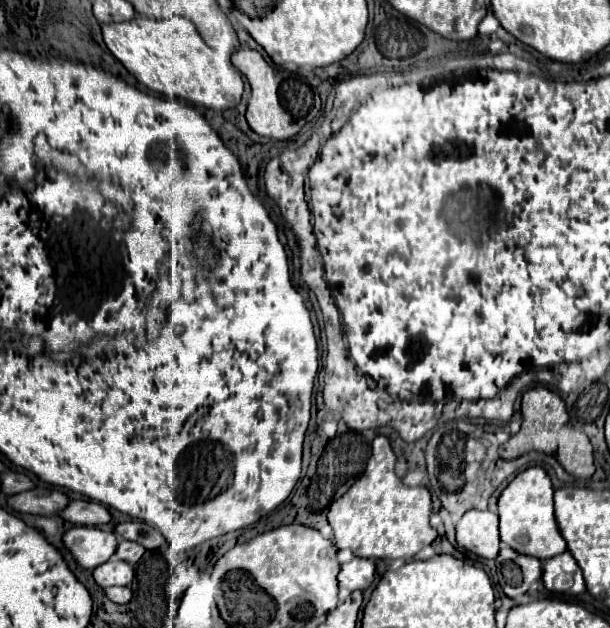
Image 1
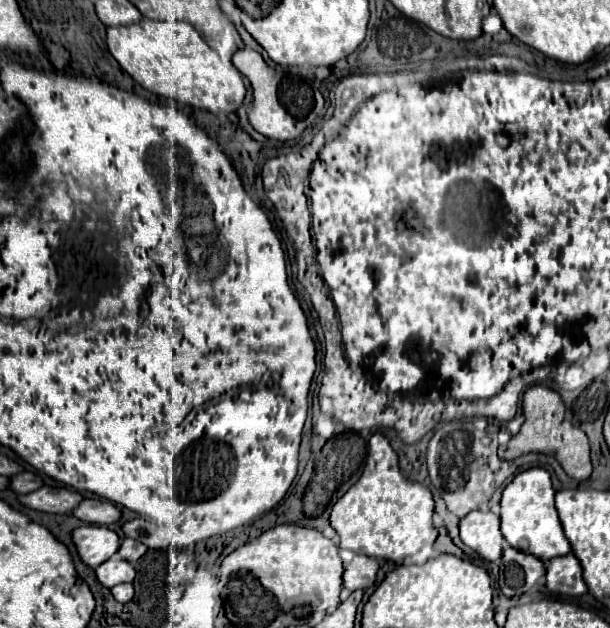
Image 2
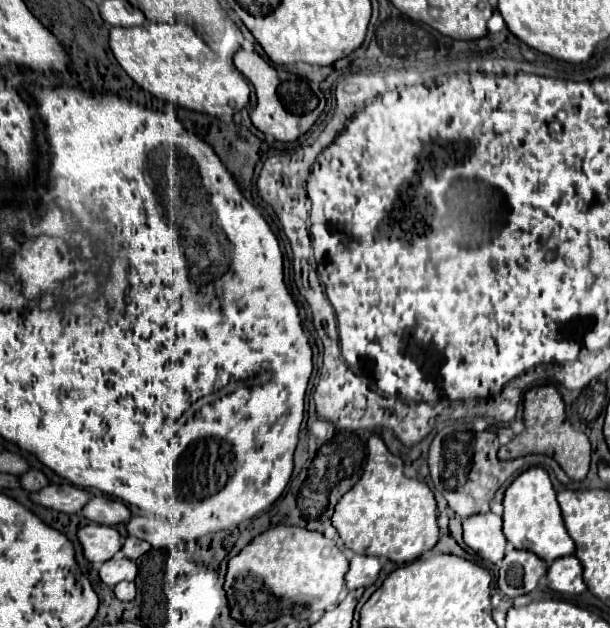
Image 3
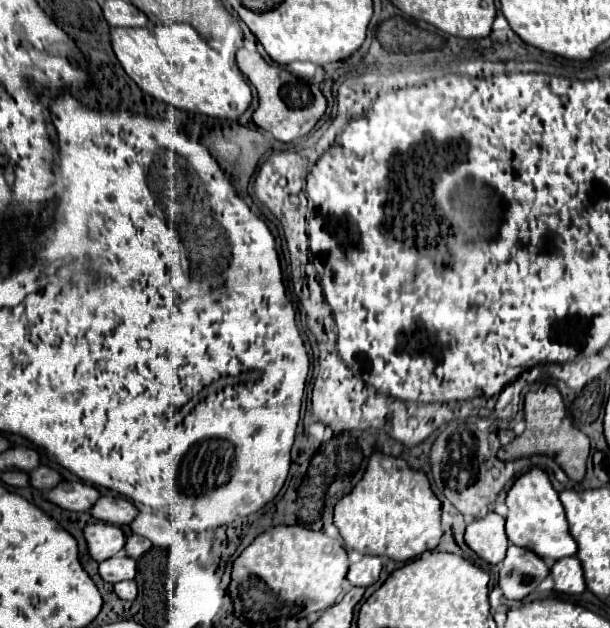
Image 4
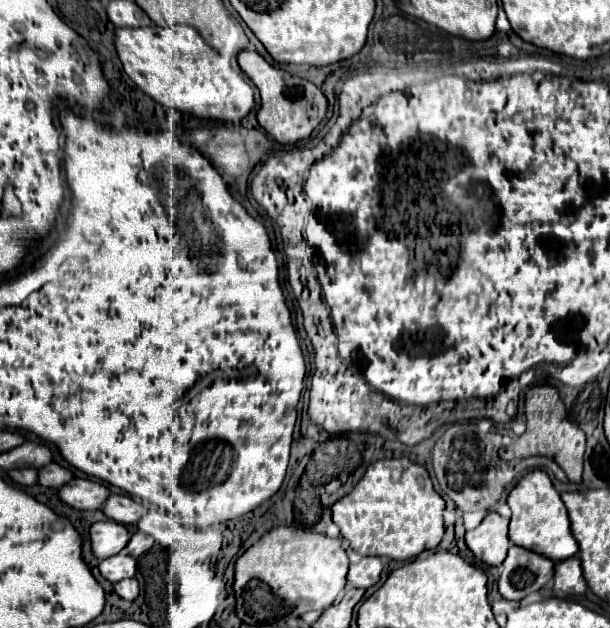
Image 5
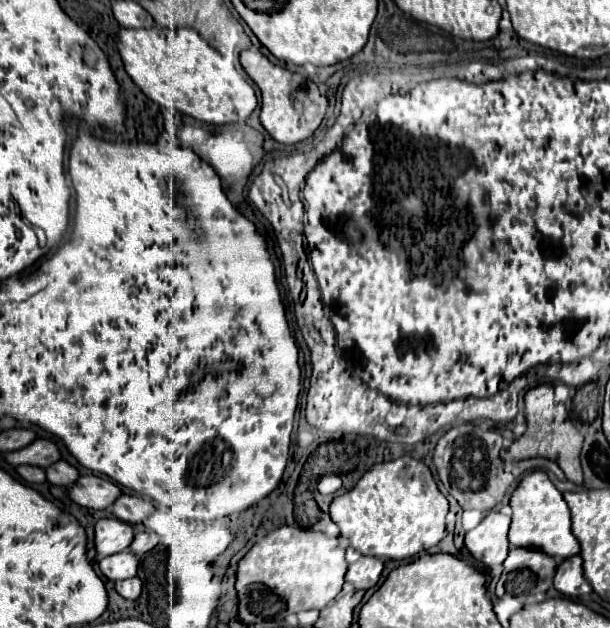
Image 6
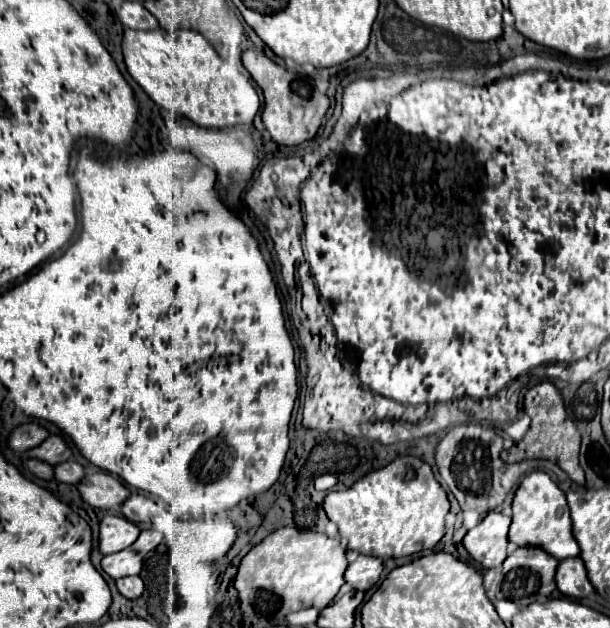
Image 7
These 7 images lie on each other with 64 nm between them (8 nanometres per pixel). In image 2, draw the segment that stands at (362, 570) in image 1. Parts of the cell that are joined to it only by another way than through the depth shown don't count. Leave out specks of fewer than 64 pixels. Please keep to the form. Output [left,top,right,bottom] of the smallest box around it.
[344,556,378,592]

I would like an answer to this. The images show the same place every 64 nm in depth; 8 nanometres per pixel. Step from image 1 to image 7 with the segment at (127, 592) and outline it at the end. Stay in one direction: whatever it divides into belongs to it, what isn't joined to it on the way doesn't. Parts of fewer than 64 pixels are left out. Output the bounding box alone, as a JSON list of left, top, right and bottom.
[116,576,144,600]

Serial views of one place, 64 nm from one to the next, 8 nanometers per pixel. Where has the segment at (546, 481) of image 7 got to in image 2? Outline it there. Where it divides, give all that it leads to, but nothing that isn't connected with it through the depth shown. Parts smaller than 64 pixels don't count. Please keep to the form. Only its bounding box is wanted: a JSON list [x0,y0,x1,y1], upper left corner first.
[502,468,572,562]

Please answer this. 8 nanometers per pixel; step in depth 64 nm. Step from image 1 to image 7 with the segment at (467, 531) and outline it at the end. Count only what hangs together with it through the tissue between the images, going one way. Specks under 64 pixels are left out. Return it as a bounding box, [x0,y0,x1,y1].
[464,512,508,568]

